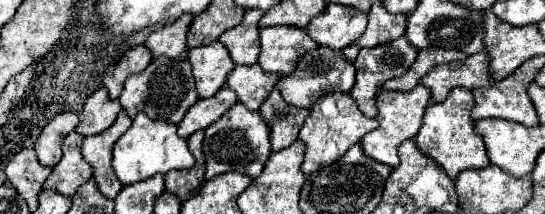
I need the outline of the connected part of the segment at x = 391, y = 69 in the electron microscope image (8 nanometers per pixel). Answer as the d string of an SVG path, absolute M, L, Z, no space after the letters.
M399 37L395 39L393 43L385 43L385 45L379 45L379 47L373 47L373 49L361 49L357 59L353 61L353 67L355 67L355 85L353 89L349 91L349 95L357 101L357 107L359 111L365 115L365 117L375 117L377 115L377 107L375 107L375 99L383 87L383 83L387 79L393 79L393 77L399 77L403 75L411 63L415 61L417 57L417 49L405 39L405 37Z

